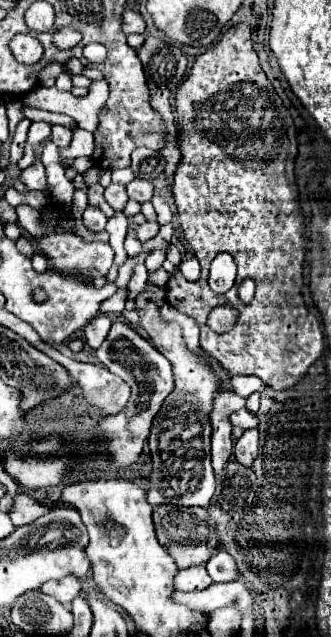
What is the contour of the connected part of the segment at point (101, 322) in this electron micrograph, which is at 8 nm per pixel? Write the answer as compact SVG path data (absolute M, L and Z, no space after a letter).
M99 313L91 323L87 323L87 327L83 327L87 345L91 349L97 349L105 341L105 337L109 333L109 327L111 327L111 319L105 313Z

